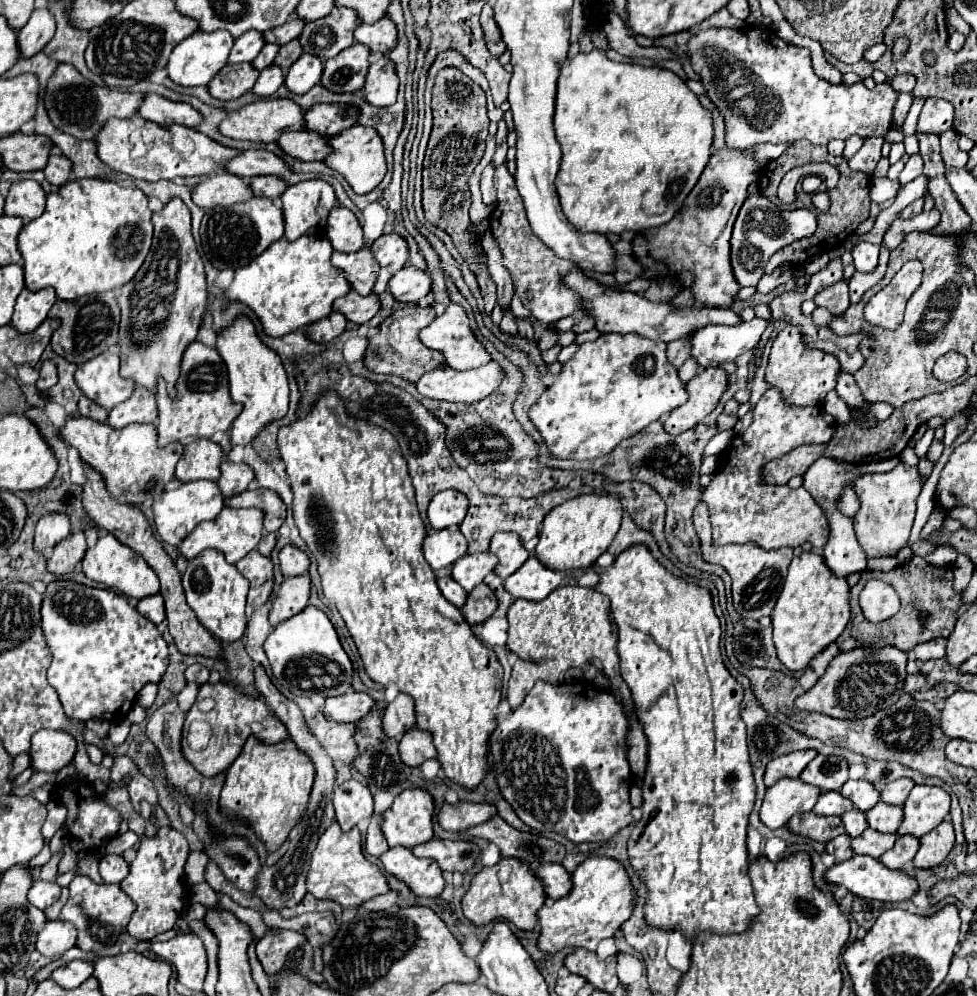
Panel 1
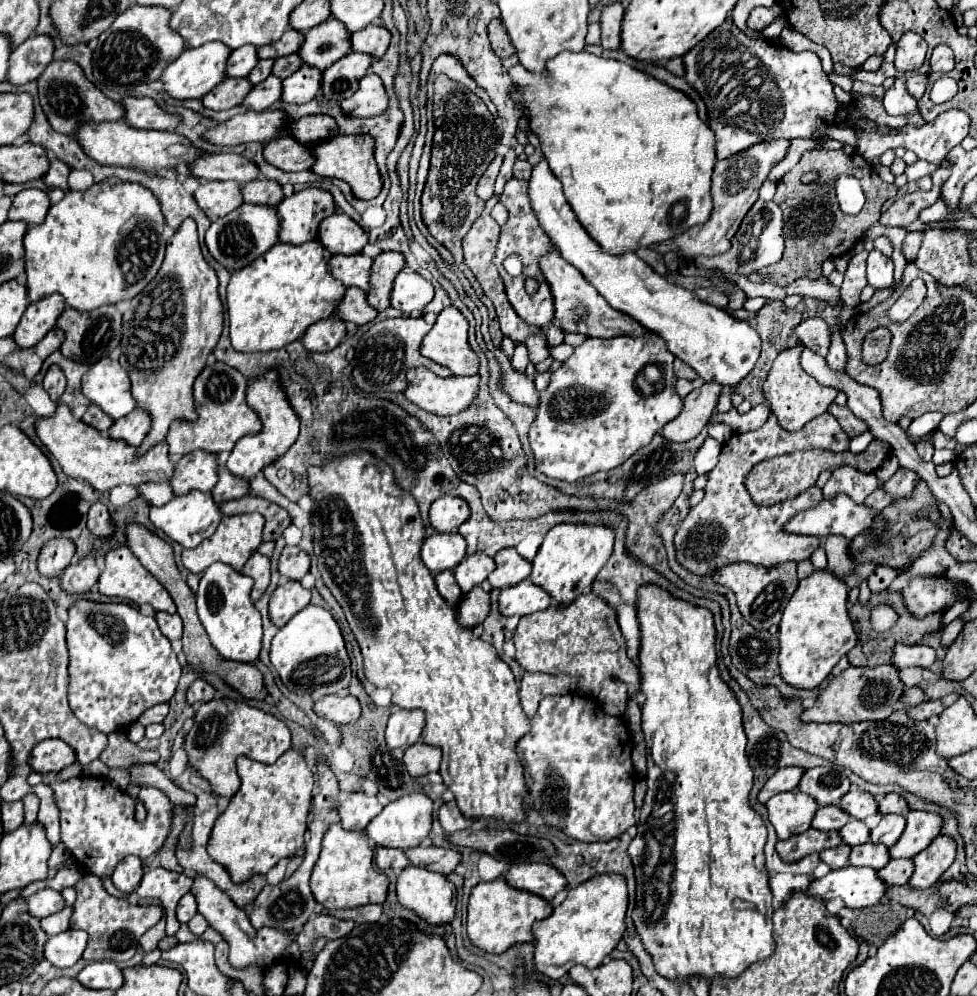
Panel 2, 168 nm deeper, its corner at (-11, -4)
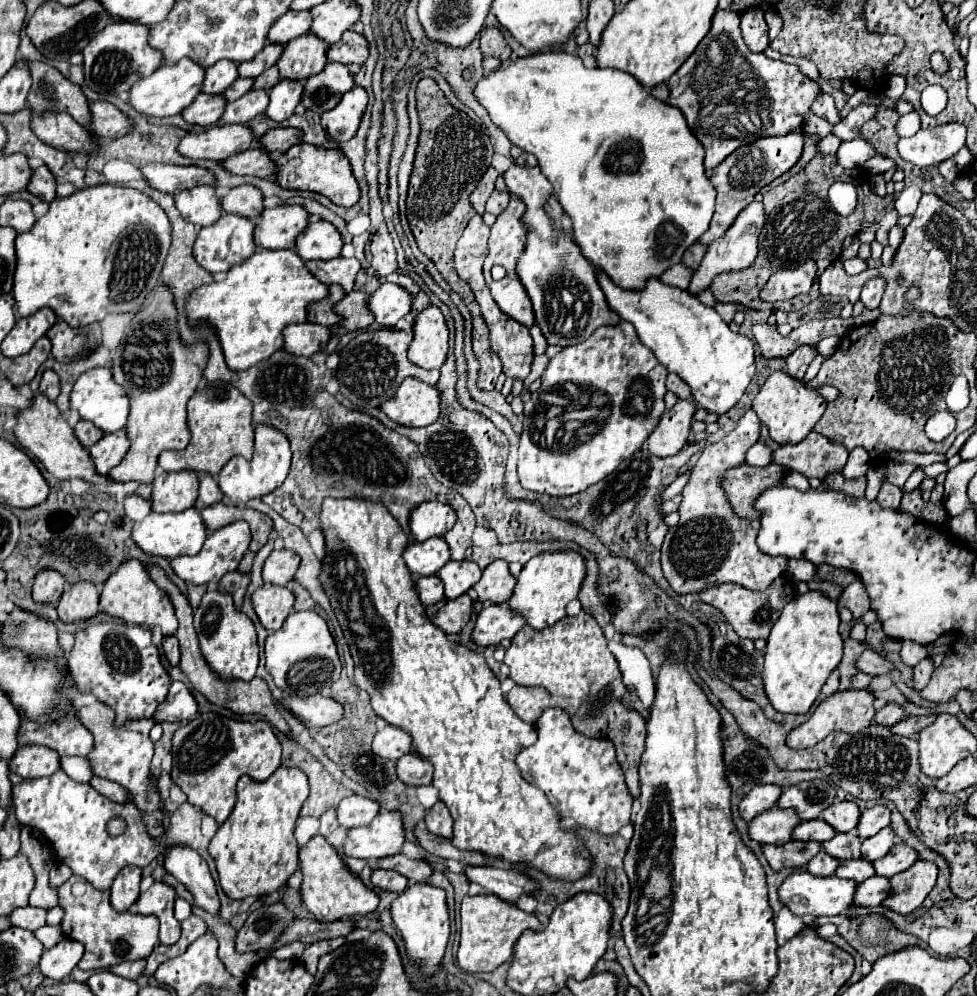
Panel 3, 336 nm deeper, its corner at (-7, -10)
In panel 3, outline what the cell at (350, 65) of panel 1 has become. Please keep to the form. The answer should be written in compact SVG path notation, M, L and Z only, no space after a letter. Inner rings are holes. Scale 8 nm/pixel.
M329 63L321 75L313 75L313 79L305 81L305 95L301 103L311 111L323 113L333 109L353 87L355 79L349 67L341 63Z

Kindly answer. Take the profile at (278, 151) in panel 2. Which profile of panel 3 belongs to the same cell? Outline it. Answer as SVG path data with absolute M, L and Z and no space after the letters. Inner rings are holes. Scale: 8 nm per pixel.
M253 147L247 149L243 153L231 155L229 159L223 161L223 165L237 175L255 175L255 177L263 177L263 179L273 179L277 175L277 167L271 161L269 153L261 147Z

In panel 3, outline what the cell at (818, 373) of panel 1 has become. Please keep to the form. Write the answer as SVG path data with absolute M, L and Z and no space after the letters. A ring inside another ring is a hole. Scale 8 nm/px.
M773 371L753 399L753 411L769 427L769 433L777 443L797 443L805 439L805 435L821 419L825 405L825 399L817 391L809 389L803 381L787 375L785 371Z

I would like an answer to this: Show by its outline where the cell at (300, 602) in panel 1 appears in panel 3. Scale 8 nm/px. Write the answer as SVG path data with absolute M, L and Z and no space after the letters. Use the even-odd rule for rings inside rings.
M267 585L253 593L253 609L267 631L281 629L283 621L291 615L295 605L295 593L287 587Z

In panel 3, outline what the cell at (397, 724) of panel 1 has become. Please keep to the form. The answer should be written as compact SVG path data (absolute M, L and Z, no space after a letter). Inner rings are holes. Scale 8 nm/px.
M387 725L383 731L379 731L373 739L373 753L383 759L399 759L401 755L411 751L411 735L403 731L401 727Z

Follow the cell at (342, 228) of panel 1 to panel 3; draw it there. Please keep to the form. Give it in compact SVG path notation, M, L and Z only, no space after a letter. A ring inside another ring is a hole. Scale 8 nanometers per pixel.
M311 221L307 229L297 237L295 249L303 255L305 261L309 259L337 259L341 257L343 239L333 223L329 221Z

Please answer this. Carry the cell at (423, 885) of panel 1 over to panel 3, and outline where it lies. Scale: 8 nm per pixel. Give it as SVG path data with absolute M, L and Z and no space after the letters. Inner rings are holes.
M429 883L409 885L393 901L391 915L393 915L393 921L395 921L401 937L405 939L405 947L407 947L409 957L415 963L421 963L425 967L427 975L435 973L437 965L443 961L445 945L449 939L449 909L447 909L445 891L439 887L433 887Z

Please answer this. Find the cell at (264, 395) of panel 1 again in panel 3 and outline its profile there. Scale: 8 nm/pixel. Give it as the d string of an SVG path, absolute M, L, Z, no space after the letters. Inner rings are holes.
M257 423L255 437L257 437L255 439L257 445L255 445L253 459L247 461L241 455L235 455L227 461L227 465L217 475L217 483L231 505L245 505L253 497L263 497L265 493L279 487L287 477L289 463L291 463L291 447L287 435L267 423Z

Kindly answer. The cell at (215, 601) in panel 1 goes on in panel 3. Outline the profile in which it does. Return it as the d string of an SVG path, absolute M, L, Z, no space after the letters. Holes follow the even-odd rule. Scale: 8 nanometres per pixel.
M217 589L205 591L199 607L195 609L195 629L199 635L201 653L205 653L207 663L211 665L213 671L221 675L221 679L249 681L255 677L257 663L259 663L255 625L245 613L235 609L233 597L229 593L221 593Z

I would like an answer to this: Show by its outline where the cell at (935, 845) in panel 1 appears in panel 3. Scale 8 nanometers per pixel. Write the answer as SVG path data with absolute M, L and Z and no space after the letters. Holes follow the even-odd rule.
M917 859L917 863L909 867L909 871L901 871L901 875L893 875L891 879L893 893L885 899L883 905L903 915L911 913L931 893L937 875L939 875L939 867L935 863Z

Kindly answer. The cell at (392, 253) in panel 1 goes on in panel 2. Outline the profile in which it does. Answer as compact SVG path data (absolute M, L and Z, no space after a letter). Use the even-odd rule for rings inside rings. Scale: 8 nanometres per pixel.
M395 251L379 253L373 259L371 285L369 285L369 291L367 291L367 303L375 311L385 311L389 307L389 295L391 295L393 279L403 269L403 265L405 265L405 259L401 257L401 253L395 253Z

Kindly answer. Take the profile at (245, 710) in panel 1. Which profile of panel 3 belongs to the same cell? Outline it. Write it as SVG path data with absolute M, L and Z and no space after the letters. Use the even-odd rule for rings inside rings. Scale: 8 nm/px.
M197 713L189 723L181 725L173 735L173 769L171 779L185 791L187 801L207 815L215 817L217 823L223 823L233 811L236 802L236 784L241 775L249 775L255 781L265 781L281 765L281 743L275 737L267 721L237 721L223 717L219 713Z

